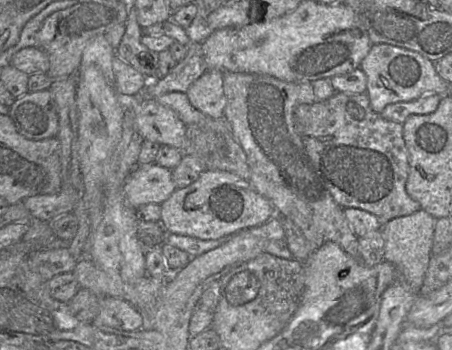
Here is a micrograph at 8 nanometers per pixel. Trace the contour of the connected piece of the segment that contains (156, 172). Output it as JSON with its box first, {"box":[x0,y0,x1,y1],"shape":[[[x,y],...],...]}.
{"box":[123,163,175,210],"shape":[[[157,163],[136,166],[129,173],[123,187],[127,203],[136,210],[146,204],[161,204],[175,190],[171,170]]]}

